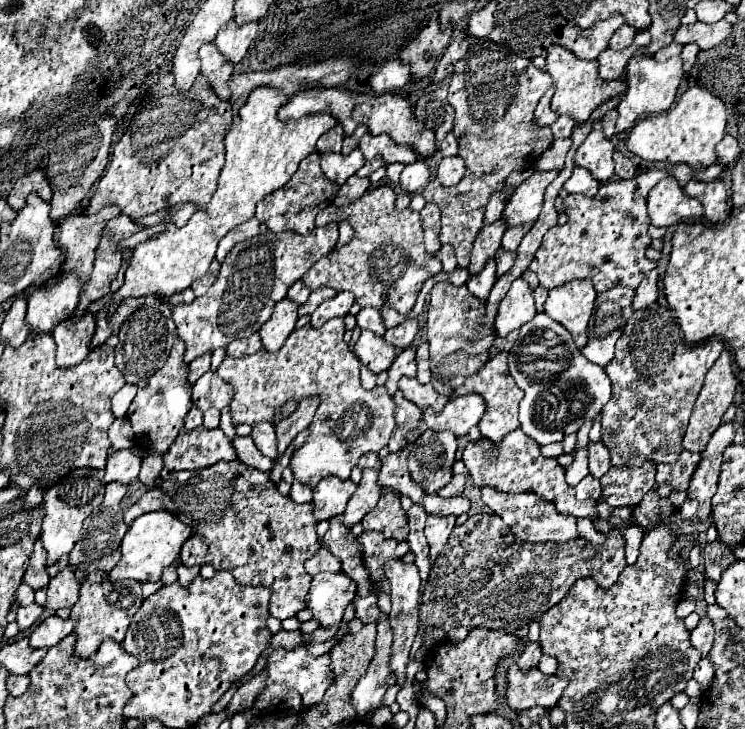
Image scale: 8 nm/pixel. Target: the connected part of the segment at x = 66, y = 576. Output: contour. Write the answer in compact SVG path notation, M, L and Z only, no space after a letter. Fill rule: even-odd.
M63 568L55 578L51 578L47 586L47 604L45 608L59 610L59 608L73 608L79 596L79 582L73 576L75 568Z

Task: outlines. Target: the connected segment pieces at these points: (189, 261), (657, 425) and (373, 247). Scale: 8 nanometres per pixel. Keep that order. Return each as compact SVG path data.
M287 84L287 88L281 90L255 88L255 92L251 92L251 100L239 110L239 124L231 126L225 136L227 160L221 168L211 202L195 212L183 228L167 226L159 238L135 246L129 262L137 262L137 296L159 296L161 300L167 300L189 288L209 270L219 240L235 226L251 220L255 206L265 196L285 186L295 174L297 164L315 152L317 138L337 124L329 114L303 116L287 124L277 120L279 106L301 88L303 84Z
M655 306L635 310L617 340L615 358L605 366L613 396L601 412L601 442L609 448L613 466L639 466L645 458L671 464L683 450L683 432L703 386L703 378L725 346L721 340L687 346L671 338L673 324L677 324L677 320L669 308Z
M377 186L369 188L355 204L343 208L323 208L315 216L315 226L339 220L345 220L353 226L353 238L345 246L315 262L309 268L307 276L301 278L301 282L309 290L317 290L323 286L329 286L337 292L347 290L355 296L355 304L361 308L373 306L379 310L385 302L389 302L399 314L405 316L413 308L423 282L441 272L441 260L425 252L419 212L413 212L409 208L399 210L395 206L395 192L389 186Z

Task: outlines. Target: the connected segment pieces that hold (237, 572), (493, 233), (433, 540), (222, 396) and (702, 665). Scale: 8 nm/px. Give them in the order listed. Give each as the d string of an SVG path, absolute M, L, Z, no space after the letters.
M241 460L219 462L211 468L199 468L195 472L175 472L161 486L145 492L127 512L125 522L131 524L137 516L149 510L165 510L177 516L181 522L193 528L191 538L181 548L181 564L211 564L215 570L229 570L241 584L263 584L271 588L271 614L279 620L293 618L299 610L303 610L305 594L311 584L311 576L307 576L303 562L311 558L321 544L317 542L317 520L313 518L313 504L297 504L289 496L281 496L277 486L269 480L269 472L261 472L243 464Z
M497 220L493 224L481 228L481 232L479 232L475 244L473 244L473 250L471 250L471 264L467 266L469 276L479 274L479 270L487 264L487 260L495 256L495 252L501 246L503 234L505 234L503 220Z
M429 516L425 524L425 536L429 542L429 558L435 560L445 548L449 534L455 526L455 516Z
M205 372L195 384L193 384L193 392L191 392L193 404L205 412L209 408L225 408L231 400L231 386L219 378L215 372Z
M701 658L699 664L695 666L695 680L701 684L701 692L711 688L711 680L713 680L713 664L709 658Z

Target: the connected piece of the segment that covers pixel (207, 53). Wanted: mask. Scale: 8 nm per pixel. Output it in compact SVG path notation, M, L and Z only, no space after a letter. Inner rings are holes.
M205 44L199 50L199 60L201 60L201 76L207 78L209 88L217 94L217 98L229 100L231 92L227 88L227 80L231 78L233 66L227 64L223 56L219 56L219 50L215 48L215 44Z

